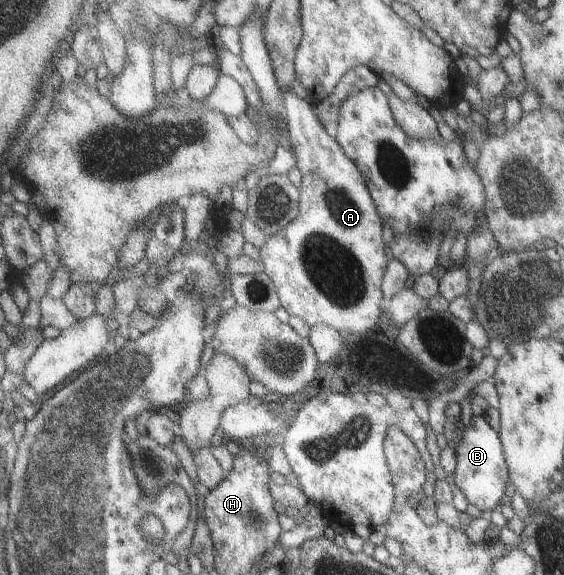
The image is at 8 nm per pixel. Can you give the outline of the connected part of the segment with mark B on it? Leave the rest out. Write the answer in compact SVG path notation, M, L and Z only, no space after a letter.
M471 415L468 423L462 426L456 447L453 447L456 467L453 477L455 486L466 501L476 506L483 515L490 513L499 505L506 487L507 469L503 458L501 441L497 431L488 426L481 415Z

